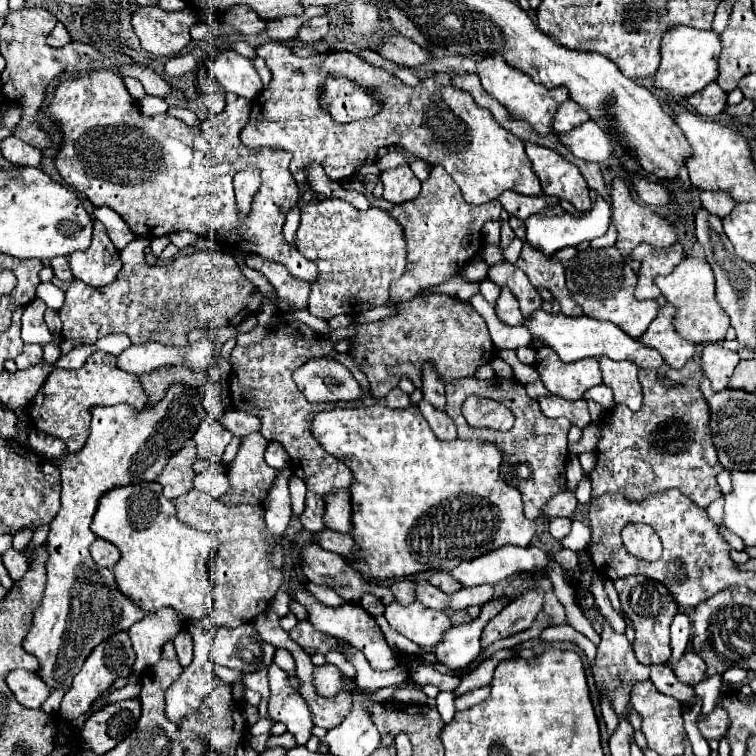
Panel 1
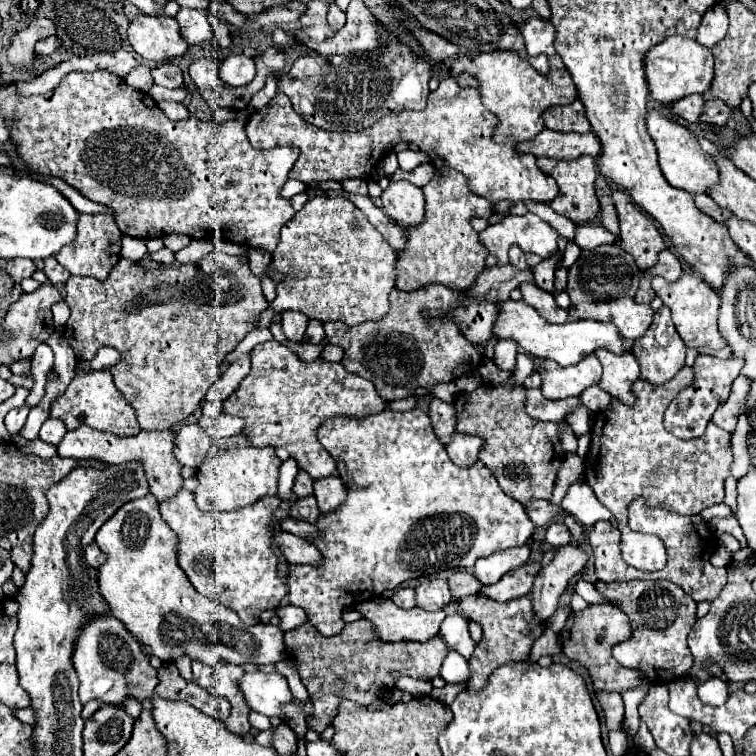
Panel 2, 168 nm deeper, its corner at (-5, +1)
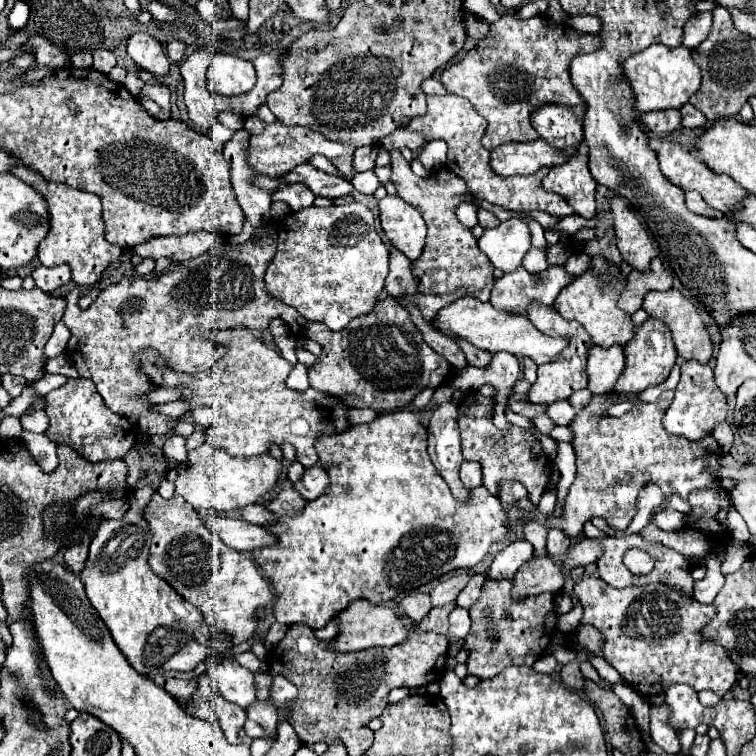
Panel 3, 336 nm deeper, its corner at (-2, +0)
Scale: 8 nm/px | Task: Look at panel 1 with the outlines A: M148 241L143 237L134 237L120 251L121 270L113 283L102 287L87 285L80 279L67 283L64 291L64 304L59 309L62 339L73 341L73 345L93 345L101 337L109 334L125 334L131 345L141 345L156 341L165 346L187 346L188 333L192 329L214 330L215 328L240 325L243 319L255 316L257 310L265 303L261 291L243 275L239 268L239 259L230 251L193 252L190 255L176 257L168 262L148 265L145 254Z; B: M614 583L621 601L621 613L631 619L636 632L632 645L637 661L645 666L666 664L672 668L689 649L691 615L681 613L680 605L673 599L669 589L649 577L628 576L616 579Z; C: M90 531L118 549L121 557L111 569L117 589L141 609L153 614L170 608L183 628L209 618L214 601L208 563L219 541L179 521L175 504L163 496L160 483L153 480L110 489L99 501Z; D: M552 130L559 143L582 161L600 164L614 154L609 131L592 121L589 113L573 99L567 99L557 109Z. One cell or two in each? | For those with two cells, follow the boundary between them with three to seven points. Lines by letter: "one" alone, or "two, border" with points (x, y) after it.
A: one
B: two, border (679, 611), (672, 618), (669, 626), (671, 656), (666, 663)
C: one
D: two, border (590, 120), (582, 122), (567, 132), (556, 134)

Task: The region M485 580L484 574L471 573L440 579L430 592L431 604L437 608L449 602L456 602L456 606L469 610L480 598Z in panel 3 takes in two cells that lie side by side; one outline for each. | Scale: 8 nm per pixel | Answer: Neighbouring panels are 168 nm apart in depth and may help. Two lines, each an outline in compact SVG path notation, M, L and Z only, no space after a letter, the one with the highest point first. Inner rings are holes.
M465 573L453 575L449 579L440 579L438 585L435 585L430 592L431 604L434 605L434 608L449 604L449 602L456 602L459 592L467 586L467 582L471 580L471 577L471 573Z
M472 574L471 580L467 582L467 586L459 592L456 599L456 606L470 609L474 603L480 598L481 589L486 580L486 576L483 574Z

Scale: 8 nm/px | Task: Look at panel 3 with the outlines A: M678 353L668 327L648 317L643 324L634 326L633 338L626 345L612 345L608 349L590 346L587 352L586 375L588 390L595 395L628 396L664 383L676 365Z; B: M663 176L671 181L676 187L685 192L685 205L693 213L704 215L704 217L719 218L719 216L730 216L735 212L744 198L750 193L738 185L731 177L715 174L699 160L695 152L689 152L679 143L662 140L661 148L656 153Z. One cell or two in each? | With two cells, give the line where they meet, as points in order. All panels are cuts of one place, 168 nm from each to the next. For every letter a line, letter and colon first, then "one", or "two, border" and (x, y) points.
A: two, border (623, 346), (624, 366), (615, 381), (611, 390), (612, 393)
B: two, border (685, 192), (691, 189), (695, 190), (712, 208), (722, 215)

